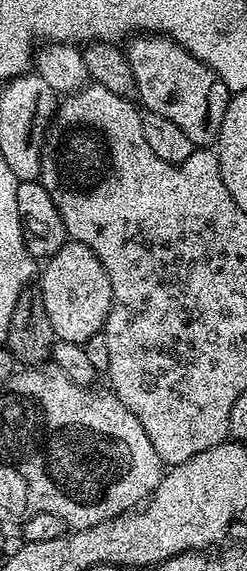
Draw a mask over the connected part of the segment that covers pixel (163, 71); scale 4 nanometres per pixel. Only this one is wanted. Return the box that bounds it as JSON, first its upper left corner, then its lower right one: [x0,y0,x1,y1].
[127,35,231,147]

